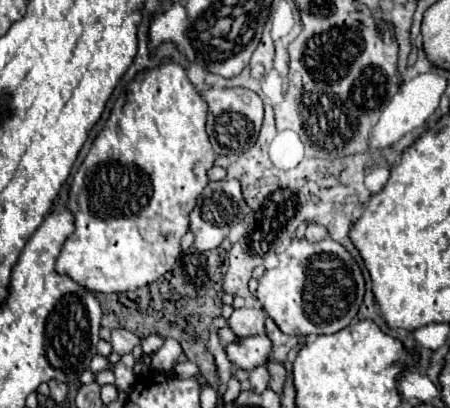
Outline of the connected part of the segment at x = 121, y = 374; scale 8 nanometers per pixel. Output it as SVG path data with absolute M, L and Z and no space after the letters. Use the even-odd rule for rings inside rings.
M124 354L120 356L120 360L114 364L114 376L116 376L116 388L128 392L132 382L134 382L134 374L132 374L132 366L134 366L134 356L132 354Z

